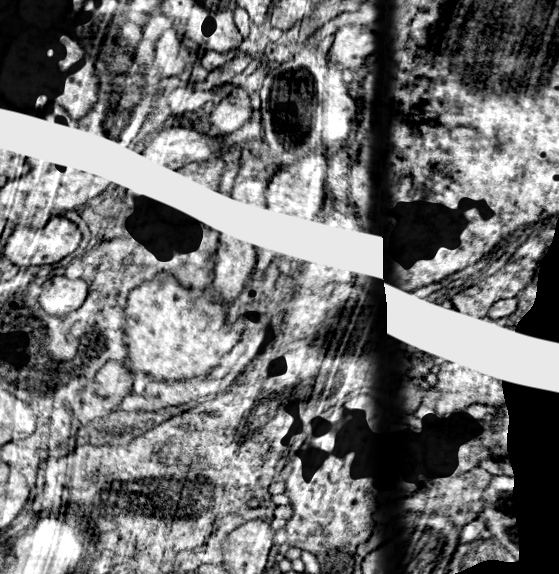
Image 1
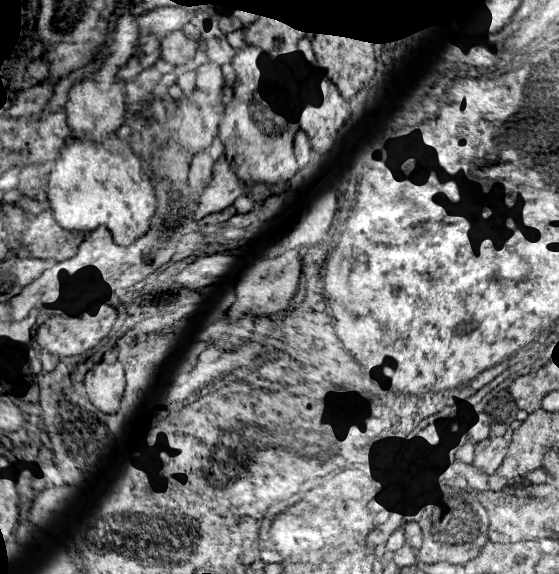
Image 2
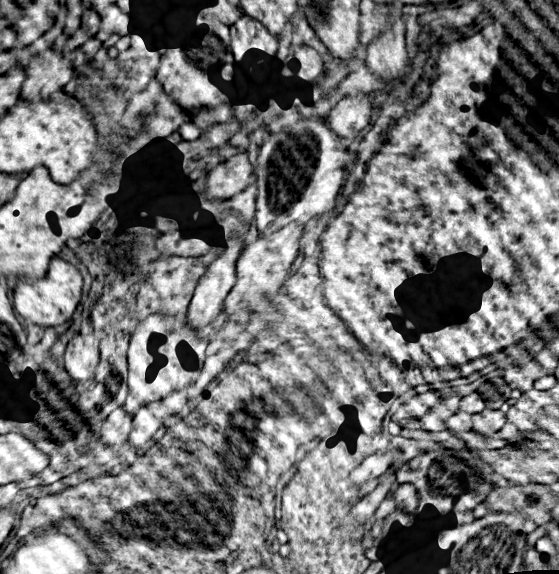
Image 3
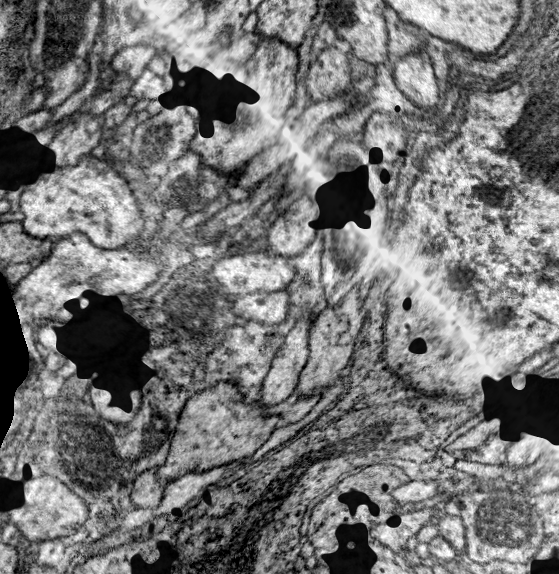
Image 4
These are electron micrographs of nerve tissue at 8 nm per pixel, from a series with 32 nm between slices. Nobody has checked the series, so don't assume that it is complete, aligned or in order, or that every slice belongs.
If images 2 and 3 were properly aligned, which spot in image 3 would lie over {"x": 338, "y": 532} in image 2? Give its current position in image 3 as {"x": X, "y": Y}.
{"x": 329, "y": 506}

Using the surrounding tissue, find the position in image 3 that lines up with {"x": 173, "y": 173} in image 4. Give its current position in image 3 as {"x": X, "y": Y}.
{"x": 136, "y": 105}

